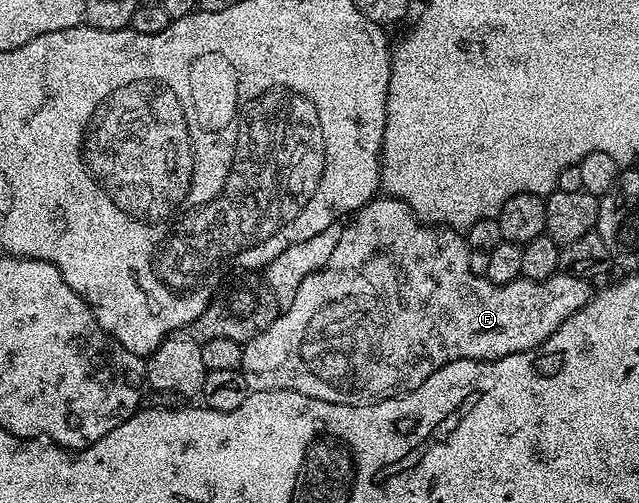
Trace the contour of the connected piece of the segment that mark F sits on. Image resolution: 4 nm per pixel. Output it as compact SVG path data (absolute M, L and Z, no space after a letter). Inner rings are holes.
M388 196L374 197L360 210L352 215L353 223L346 225L339 236L339 242L327 264L319 271L307 275L299 286L295 302L290 307L282 309L262 334L257 334L250 342L244 343L245 351L241 361L241 374L247 380L250 391L255 390L290 390L303 396L311 396L325 402L338 402L355 406L380 400L394 392L408 392L427 380L435 372L439 372L447 364L459 360L475 360L476 362L491 362L495 358L511 356L524 350L534 350L542 346L549 337L562 326L570 316L579 312L591 300L590 283L573 274L558 272L552 278L542 282L532 282L529 278L516 278L511 284L492 286L489 279L471 272L468 253L463 252L463 238L456 230L444 226L426 224L413 217L408 206L395 198Z

